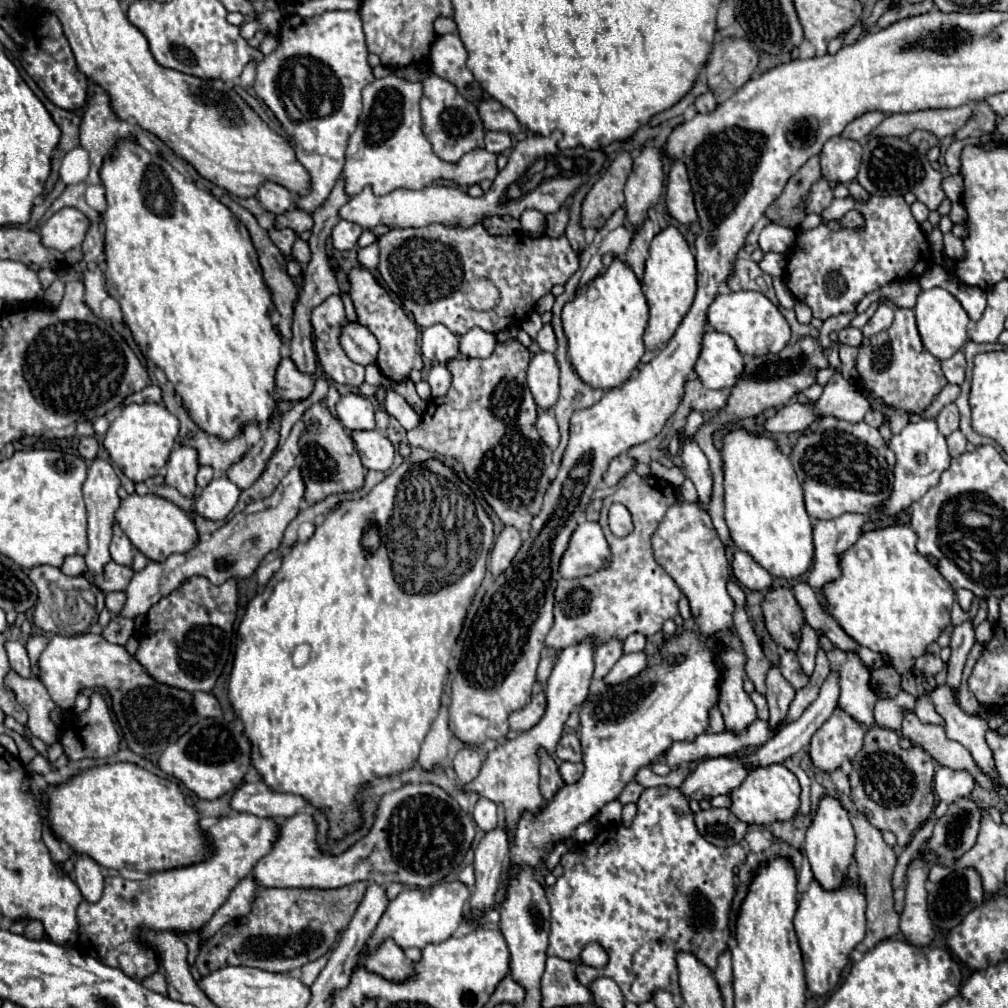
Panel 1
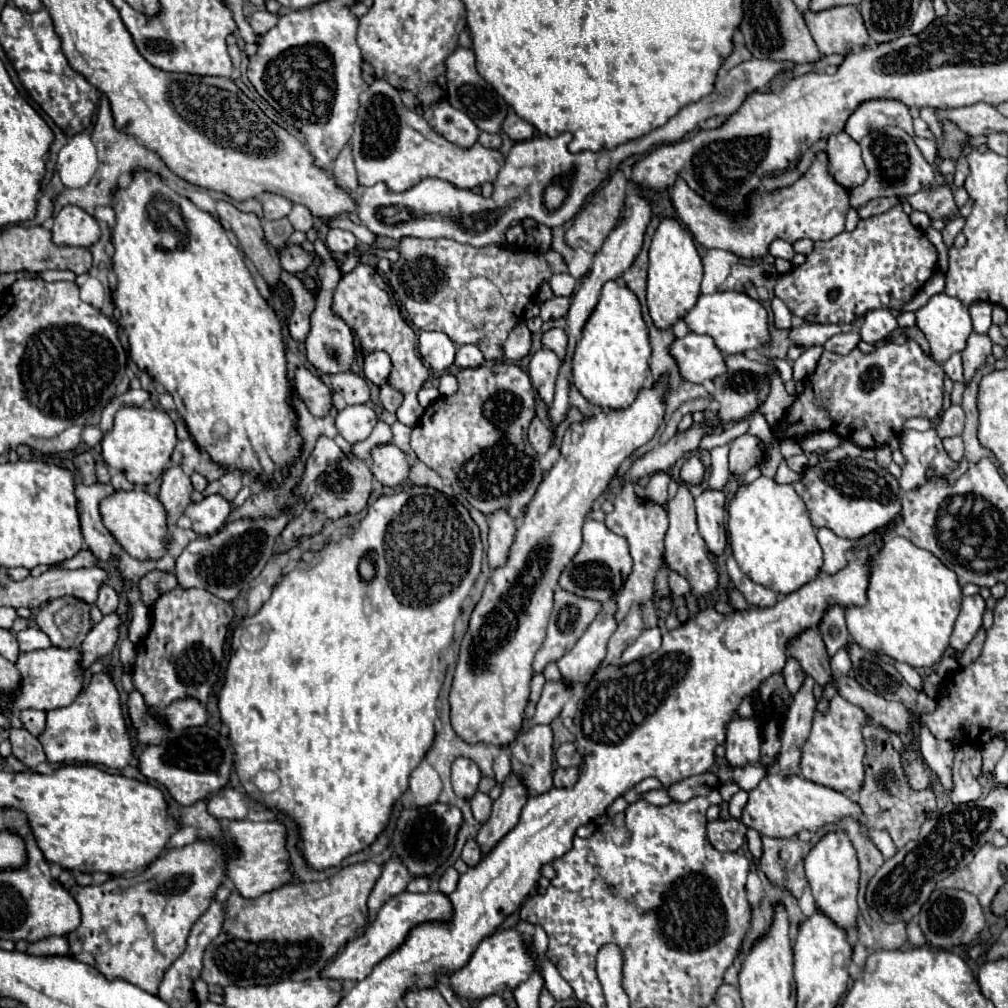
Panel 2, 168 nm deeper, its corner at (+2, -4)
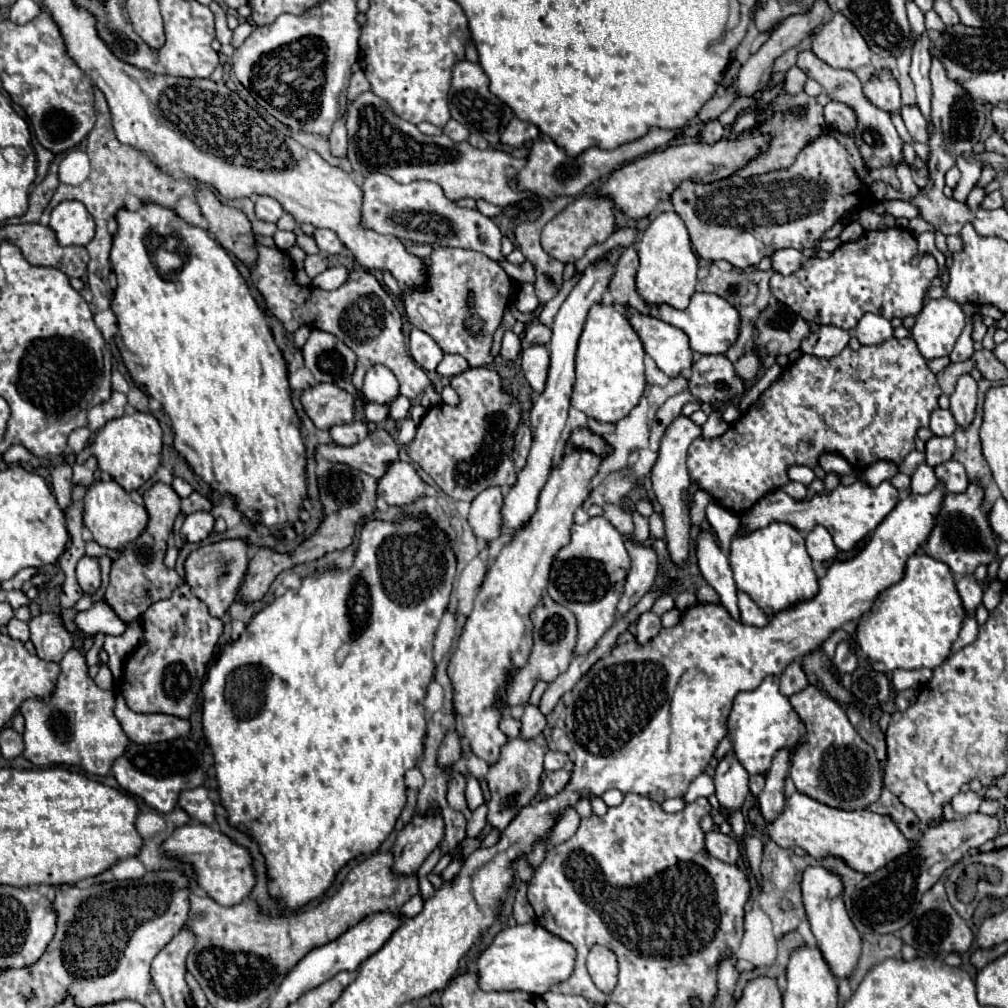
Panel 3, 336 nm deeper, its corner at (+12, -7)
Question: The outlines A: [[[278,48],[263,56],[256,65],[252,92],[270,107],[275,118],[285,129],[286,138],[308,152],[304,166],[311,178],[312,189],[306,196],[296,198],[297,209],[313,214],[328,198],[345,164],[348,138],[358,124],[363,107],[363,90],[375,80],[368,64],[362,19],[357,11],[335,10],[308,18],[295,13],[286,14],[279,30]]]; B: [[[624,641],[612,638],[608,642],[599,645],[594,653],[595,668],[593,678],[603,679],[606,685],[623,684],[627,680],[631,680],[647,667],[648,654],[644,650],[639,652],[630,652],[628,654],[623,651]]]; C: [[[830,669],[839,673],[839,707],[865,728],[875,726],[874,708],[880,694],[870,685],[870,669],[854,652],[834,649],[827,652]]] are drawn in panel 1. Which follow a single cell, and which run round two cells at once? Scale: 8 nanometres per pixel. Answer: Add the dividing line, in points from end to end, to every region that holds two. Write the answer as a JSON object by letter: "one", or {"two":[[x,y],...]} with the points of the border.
{"A":"one","B":{"two":[[625,653],[611,666],[603,678]]},"C":"one"}

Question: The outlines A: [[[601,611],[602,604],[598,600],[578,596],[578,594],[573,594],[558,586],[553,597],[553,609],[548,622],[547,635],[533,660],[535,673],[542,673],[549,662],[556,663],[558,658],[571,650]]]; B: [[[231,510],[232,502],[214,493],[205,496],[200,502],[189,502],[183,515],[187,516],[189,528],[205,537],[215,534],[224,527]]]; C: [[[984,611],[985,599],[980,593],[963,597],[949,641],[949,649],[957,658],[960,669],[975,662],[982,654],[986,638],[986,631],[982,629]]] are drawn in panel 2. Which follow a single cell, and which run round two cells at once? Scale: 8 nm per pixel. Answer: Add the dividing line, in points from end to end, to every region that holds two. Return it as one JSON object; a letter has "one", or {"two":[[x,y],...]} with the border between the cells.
{"A":"one","B":"one","C":{"two":[[981,627],[969,642],[957,658]]}}

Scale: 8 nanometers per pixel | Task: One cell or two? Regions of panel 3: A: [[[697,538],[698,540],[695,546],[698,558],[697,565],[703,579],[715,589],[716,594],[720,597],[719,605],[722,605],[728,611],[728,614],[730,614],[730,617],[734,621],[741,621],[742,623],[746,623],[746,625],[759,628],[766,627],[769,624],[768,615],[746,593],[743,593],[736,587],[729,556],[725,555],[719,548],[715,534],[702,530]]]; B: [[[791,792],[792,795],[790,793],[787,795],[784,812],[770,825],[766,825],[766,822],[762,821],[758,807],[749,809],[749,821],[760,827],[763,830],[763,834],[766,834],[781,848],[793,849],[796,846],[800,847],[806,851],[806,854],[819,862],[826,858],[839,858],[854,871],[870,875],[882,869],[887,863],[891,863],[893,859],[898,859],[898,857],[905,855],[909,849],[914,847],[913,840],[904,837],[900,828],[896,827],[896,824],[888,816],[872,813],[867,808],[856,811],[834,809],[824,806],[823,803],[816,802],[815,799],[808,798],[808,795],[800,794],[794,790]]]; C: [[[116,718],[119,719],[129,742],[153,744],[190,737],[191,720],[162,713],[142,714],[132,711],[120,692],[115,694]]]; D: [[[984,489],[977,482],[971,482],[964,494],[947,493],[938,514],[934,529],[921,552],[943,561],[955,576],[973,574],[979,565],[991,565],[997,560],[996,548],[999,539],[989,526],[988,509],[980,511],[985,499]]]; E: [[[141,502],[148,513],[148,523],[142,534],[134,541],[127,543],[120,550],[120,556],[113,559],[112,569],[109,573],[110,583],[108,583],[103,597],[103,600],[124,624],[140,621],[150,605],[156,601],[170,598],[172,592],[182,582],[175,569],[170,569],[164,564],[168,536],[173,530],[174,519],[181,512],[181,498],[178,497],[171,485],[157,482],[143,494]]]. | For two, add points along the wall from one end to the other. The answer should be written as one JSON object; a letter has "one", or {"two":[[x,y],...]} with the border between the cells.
{"A":{"two":[[739,590],[736,595],[741,620]]},"B":"one","C":"one","D":"one","E":"one"}

